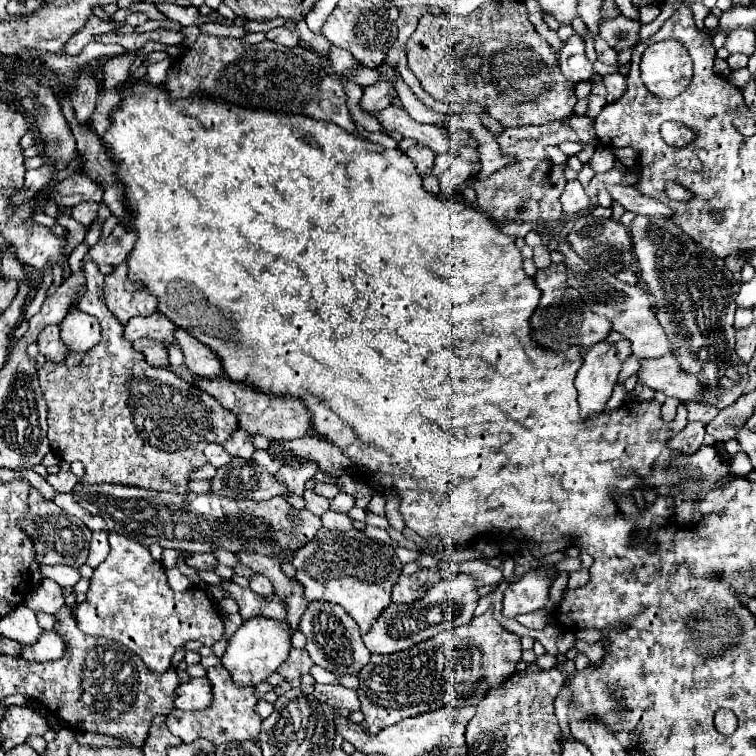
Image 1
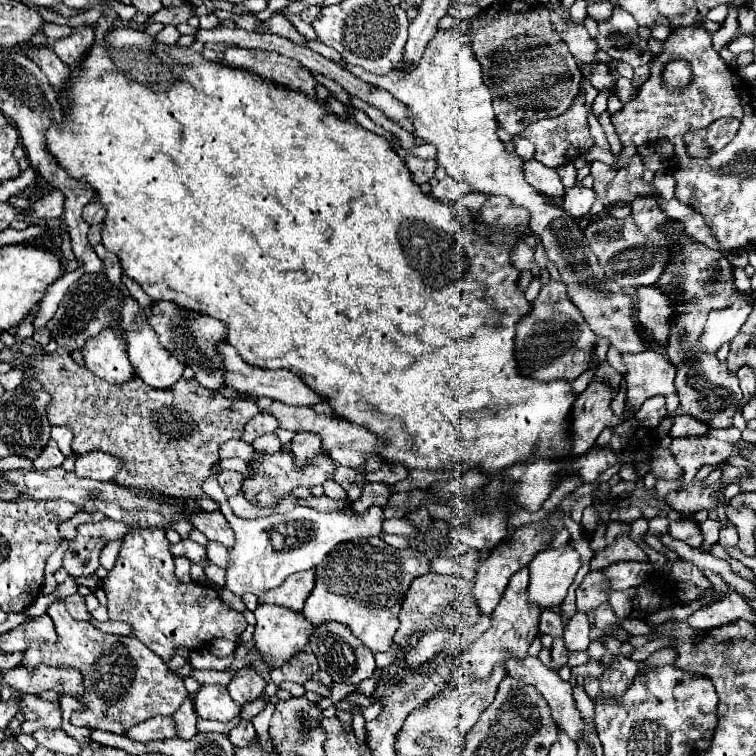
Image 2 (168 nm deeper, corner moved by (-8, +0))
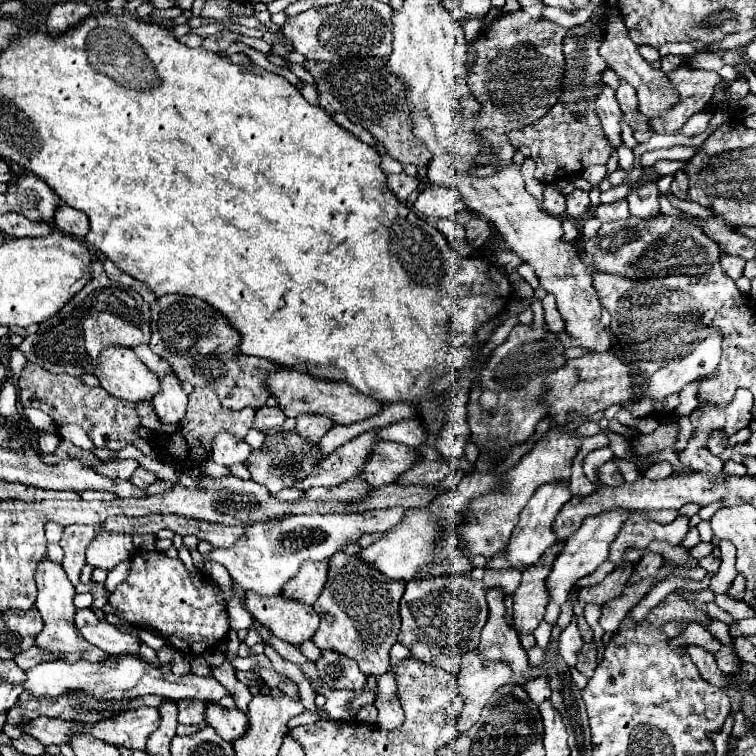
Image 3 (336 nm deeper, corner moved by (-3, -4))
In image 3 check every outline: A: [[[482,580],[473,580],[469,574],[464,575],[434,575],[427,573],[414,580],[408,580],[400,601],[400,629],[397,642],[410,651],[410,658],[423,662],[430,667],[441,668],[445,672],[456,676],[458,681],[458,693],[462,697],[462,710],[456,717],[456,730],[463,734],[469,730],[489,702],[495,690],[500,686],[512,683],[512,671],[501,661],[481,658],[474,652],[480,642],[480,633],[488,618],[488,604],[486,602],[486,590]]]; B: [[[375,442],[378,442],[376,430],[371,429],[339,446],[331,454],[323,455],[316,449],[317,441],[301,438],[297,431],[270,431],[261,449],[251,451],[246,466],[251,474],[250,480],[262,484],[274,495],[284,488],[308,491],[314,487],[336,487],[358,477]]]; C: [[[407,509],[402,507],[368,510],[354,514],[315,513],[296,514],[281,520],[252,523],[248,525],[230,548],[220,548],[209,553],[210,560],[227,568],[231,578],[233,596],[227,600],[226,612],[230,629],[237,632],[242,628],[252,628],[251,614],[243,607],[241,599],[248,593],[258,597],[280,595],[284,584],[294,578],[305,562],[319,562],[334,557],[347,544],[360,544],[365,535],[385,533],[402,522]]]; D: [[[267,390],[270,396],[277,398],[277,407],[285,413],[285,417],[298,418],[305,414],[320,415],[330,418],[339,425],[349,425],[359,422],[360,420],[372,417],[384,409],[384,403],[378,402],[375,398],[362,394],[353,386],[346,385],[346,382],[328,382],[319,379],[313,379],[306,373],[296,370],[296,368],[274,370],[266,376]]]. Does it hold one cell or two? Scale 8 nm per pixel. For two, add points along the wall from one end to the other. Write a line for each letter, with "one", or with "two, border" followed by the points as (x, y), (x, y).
A: two, border (473, 651), (467, 652), (461, 658), (456, 675)
B: two, border (323, 455), (303, 478), (299, 478), (293, 484), (294, 486)
C: one
D: one

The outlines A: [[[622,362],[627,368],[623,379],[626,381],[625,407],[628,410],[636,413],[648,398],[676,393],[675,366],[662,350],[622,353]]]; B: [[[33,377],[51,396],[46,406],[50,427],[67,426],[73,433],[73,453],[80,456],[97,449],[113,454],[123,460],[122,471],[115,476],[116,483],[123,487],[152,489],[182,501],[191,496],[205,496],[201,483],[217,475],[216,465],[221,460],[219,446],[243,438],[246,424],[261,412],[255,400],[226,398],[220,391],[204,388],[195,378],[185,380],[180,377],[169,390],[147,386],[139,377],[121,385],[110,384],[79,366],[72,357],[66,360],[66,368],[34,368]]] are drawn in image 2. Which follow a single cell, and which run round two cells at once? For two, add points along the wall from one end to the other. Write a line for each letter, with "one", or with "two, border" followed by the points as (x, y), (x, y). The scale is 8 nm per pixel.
A: one
B: one

